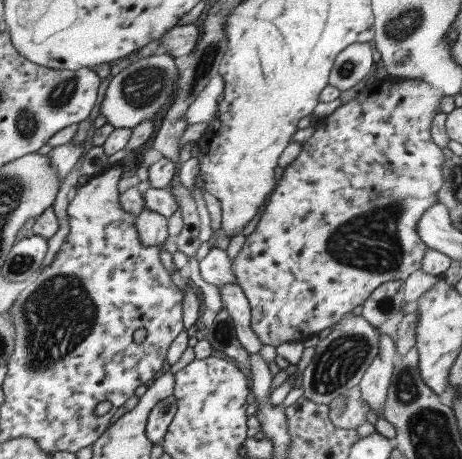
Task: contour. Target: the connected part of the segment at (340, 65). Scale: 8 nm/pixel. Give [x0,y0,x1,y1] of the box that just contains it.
[328,43,375,92]

